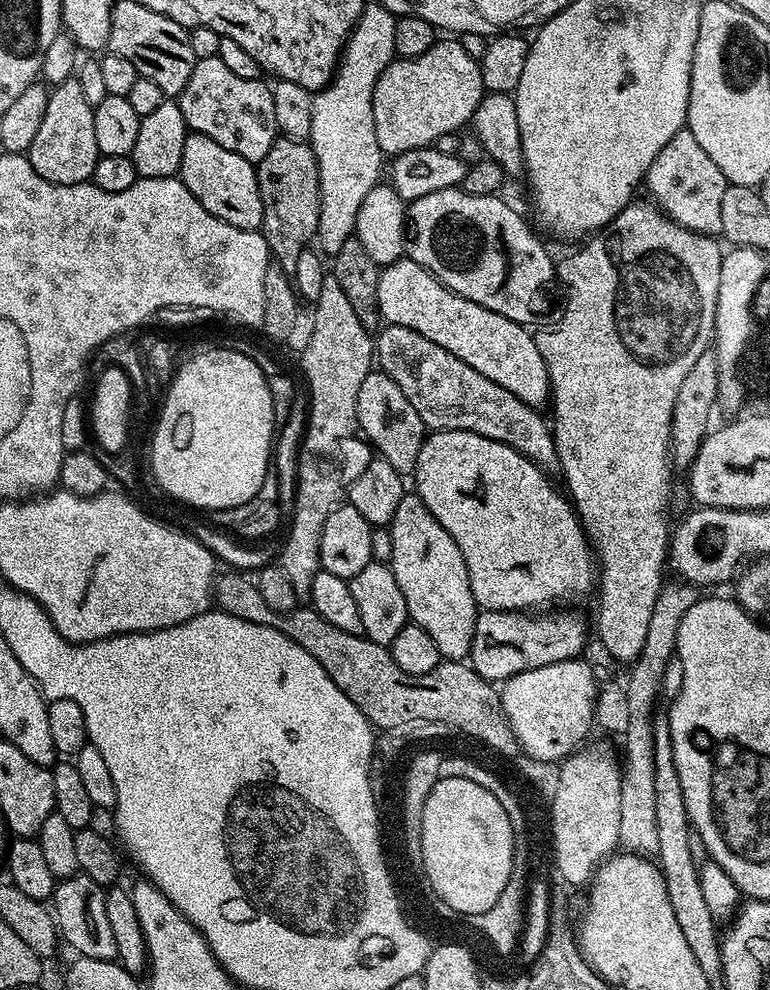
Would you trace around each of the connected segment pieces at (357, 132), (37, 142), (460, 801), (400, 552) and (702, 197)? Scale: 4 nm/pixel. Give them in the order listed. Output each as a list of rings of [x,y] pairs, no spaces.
[[[379,2],[365,3],[358,22],[352,27],[342,59],[332,83],[313,95],[314,123],[310,126],[310,143],[320,171],[320,214],[316,240],[325,257],[336,257],[342,244],[354,236],[358,206],[366,194],[381,183],[382,153],[374,138],[374,102],[372,91],[376,79],[397,59],[394,30],[397,17]]]
[[[75,78],[55,85],[49,91],[46,102],[46,115],[42,126],[34,134],[34,142],[26,153],[30,166],[55,184],[87,184],[94,174],[94,166],[101,156],[98,142],[94,139],[94,114],[90,102],[82,94]]]
[[[440,778],[434,790],[430,790],[430,798],[426,798],[426,810],[422,810],[421,840],[423,874],[443,902],[452,904],[452,908],[464,908],[464,912],[480,912],[480,908],[488,908],[500,896],[504,880],[510,878],[512,836],[502,802],[485,787],[467,778]]]
[[[405,494],[402,502],[398,502],[390,527],[394,542],[390,567],[406,597],[409,621],[422,626],[422,630],[430,634],[445,661],[467,661],[474,642],[478,605],[474,590],[470,590],[470,574],[462,550],[458,550],[458,542],[442,530],[442,522],[426,510],[426,502],[415,494]]]
[[[686,126],[662,146],[642,184],[645,189],[648,187],[647,195],[651,203],[683,228],[700,232],[704,236],[716,236],[722,232],[722,196],[729,182],[722,170],[714,166],[714,158],[702,150],[698,138],[694,138]]]

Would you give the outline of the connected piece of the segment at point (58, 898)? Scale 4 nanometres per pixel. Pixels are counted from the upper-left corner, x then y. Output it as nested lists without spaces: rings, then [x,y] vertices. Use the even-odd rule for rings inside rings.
[[[77,874],[59,881],[50,901],[51,911],[58,929],[58,936],[76,951],[77,957],[85,956],[95,960],[116,960],[114,934],[106,914],[105,889],[89,876]]]

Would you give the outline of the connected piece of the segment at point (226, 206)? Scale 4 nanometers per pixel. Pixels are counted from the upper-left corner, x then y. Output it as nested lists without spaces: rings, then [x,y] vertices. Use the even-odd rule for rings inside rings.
[[[189,131],[186,146],[182,146],[182,166],[178,173],[179,180],[214,214],[214,218],[222,218],[222,222],[230,222],[230,226],[238,226],[242,230],[257,231],[264,222],[264,207],[258,190],[258,178],[254,165],[242,154],[234,154],[234,150],[226,150],[226,146],[218,146],[214,138],[206,138],[206,134]]]

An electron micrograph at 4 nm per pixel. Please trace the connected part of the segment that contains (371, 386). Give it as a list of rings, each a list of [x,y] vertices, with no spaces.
[[[373,370],[369,372],[366,382],[358,389],[358,406],[356,407],[356,423],[363,439],[373,449],[378,451],[379,459],[390,462],[394,470],[408,478],[416,471],[418,450],[422,450],[426,429],[422,418],[418,418],[418,410],[410,406],[410,398],[402,394],[398,382],[384,372]]]

